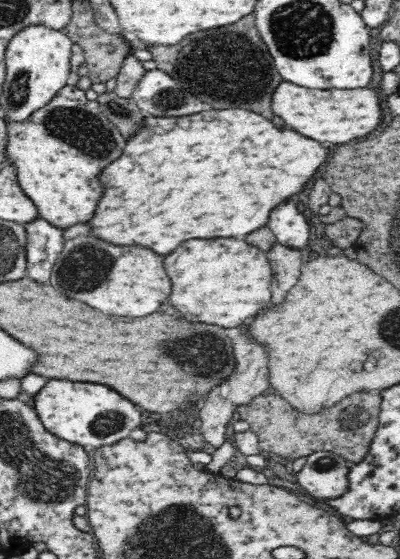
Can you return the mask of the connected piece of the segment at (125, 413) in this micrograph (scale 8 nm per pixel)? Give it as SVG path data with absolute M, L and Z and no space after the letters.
M47 379L46 387L32 397L31 404L50 433L90 448L110 445L129 437L130 431L140 426L142 415L136 402L132 403L128 397L120 395L108 385L80 381L74 383L66 379Z

